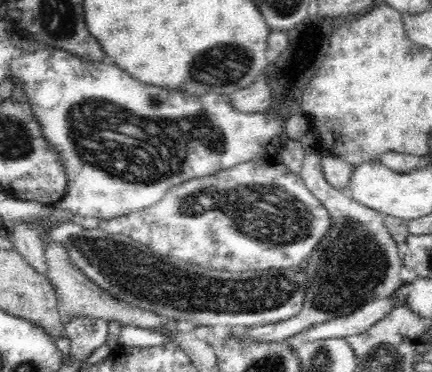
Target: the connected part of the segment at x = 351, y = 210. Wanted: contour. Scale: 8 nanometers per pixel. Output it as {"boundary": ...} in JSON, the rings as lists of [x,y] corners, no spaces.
{"boundary":[[[315,136],[304,137],[301,144],[304,163],[299,175],[310,193],[328,210],[332,227],[301,266],[308,285],[300,313],[273,325],[252,327],[253,341],[285,341],[302,335],[314,325],[354,313],[363,305],[387,297],[401,288],[399,279],[403,260],[398,255],[397,243],[384,226],[384,215],[354,201],[347,191],[336,189],[326,181],[321,168],[324,153],[319,150]]]}

